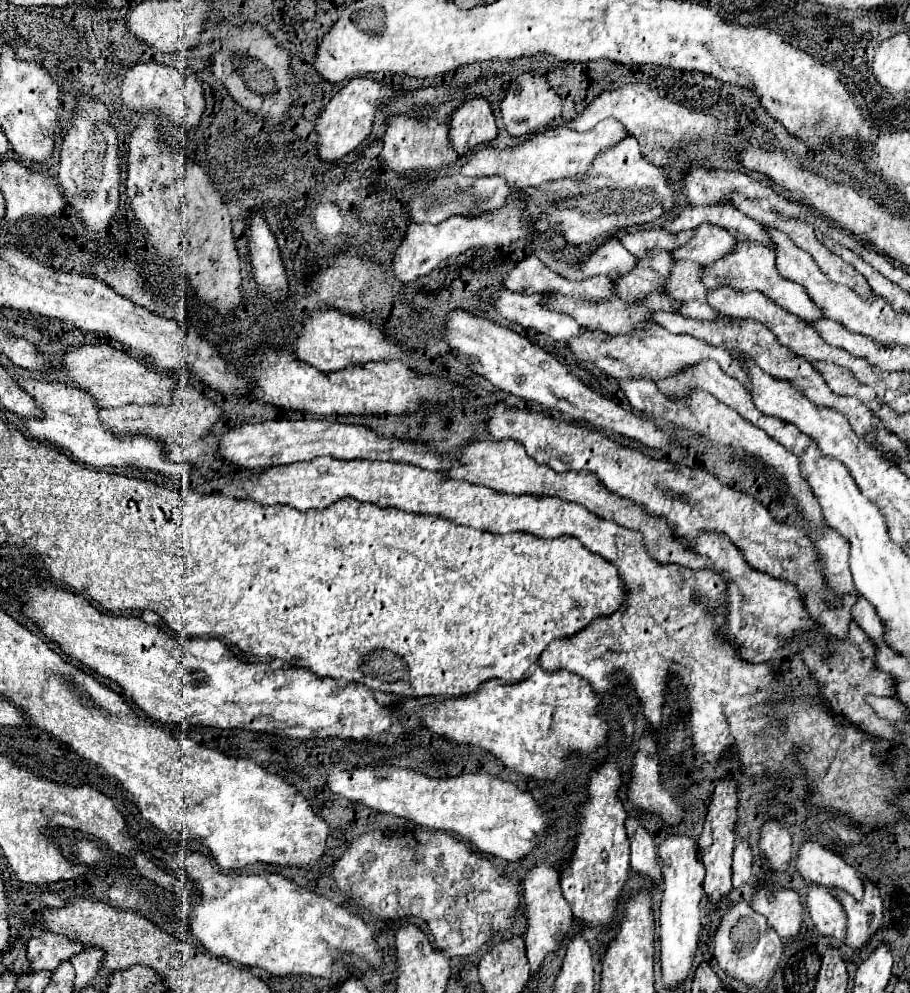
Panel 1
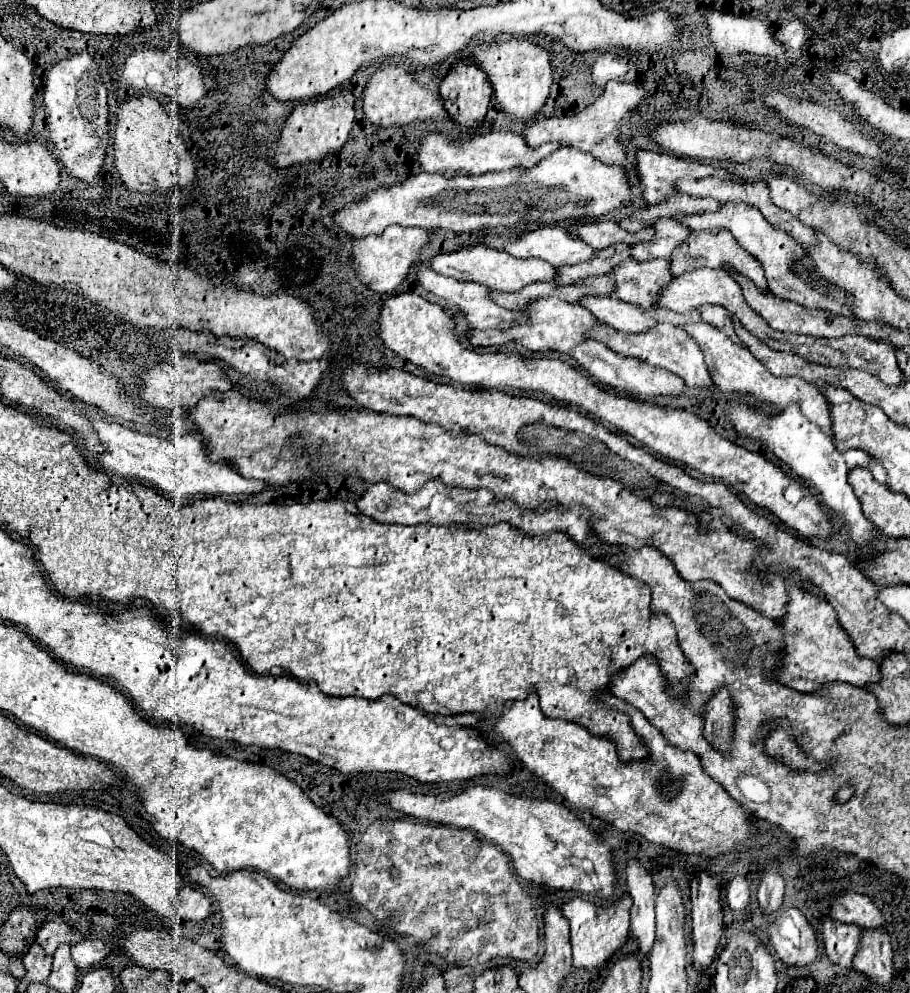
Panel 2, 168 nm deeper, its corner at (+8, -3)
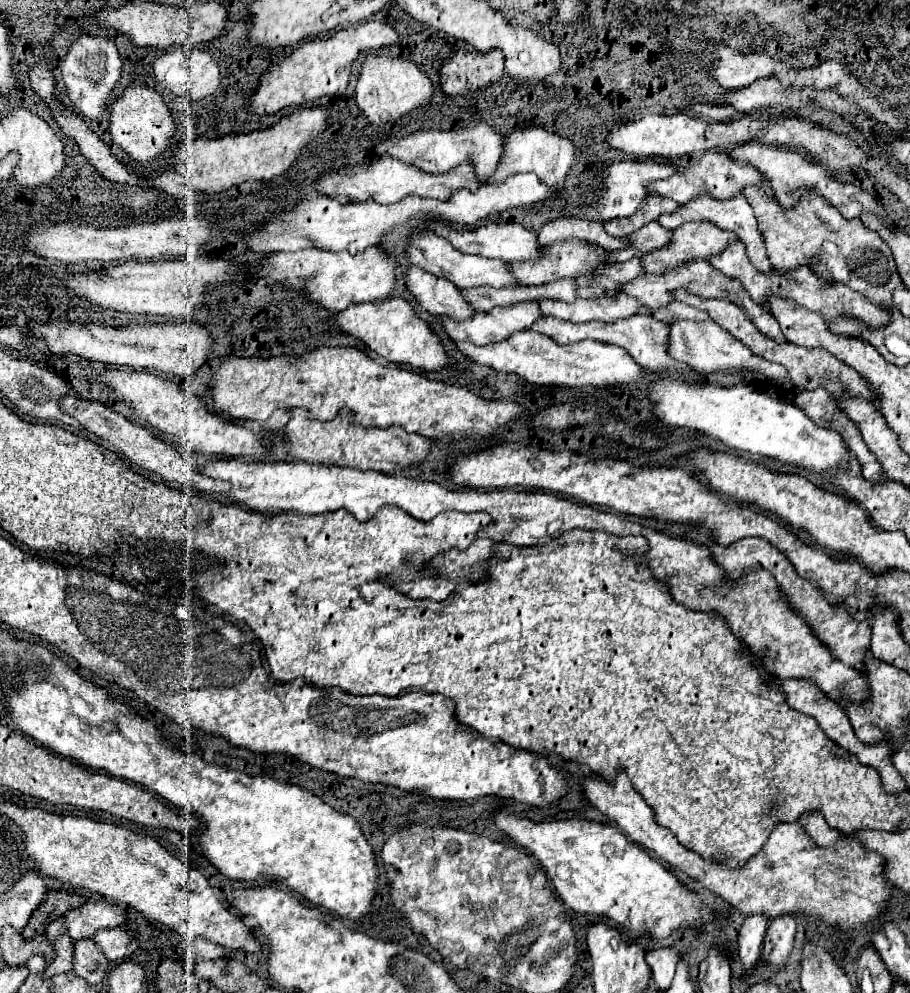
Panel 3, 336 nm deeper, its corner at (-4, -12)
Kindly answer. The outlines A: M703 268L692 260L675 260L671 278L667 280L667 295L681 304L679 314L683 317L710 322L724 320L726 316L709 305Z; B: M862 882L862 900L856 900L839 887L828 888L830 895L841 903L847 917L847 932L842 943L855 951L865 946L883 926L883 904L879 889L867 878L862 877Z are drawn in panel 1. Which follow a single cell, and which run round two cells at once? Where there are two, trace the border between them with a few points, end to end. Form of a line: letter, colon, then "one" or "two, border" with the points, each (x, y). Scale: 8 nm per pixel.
A: one
B: one

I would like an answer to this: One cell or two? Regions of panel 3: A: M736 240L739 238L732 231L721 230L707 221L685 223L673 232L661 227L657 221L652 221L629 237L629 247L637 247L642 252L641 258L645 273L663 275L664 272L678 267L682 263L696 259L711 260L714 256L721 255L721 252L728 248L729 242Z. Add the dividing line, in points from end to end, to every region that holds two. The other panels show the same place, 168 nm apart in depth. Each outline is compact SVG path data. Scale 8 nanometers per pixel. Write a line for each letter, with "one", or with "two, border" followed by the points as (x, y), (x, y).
A: two, border (673, 232), (671, 239), (665, 246), (643, 254)

